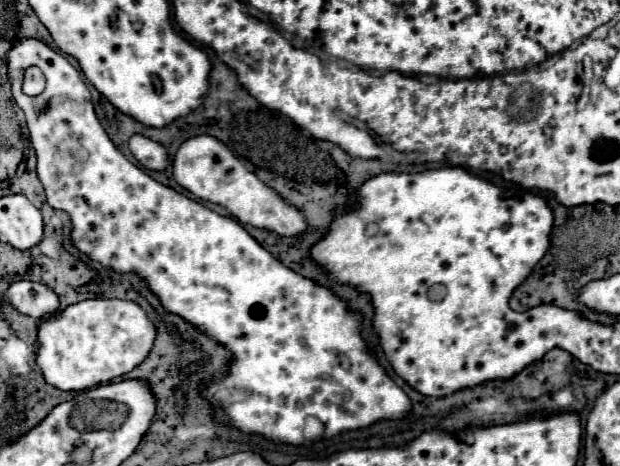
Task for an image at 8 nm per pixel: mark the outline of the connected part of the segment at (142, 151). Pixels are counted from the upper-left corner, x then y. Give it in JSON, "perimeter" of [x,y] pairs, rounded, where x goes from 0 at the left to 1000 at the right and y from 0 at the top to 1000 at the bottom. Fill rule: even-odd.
{"perimeter":[[[221,288],[221,296],[208,300],[208,322],[211,330],[221,339],[221,348],[237,361],[237,365],[266,365],[273,356],[273,326],[263,309],[234,296],[227,288]]]}

